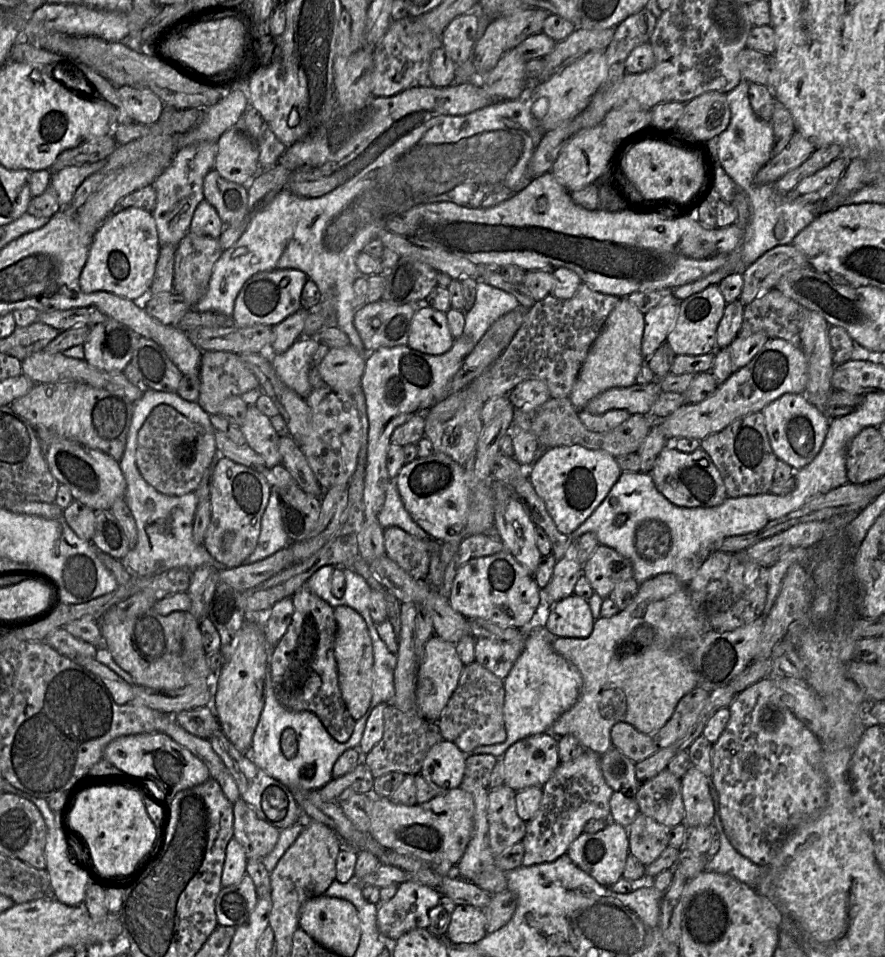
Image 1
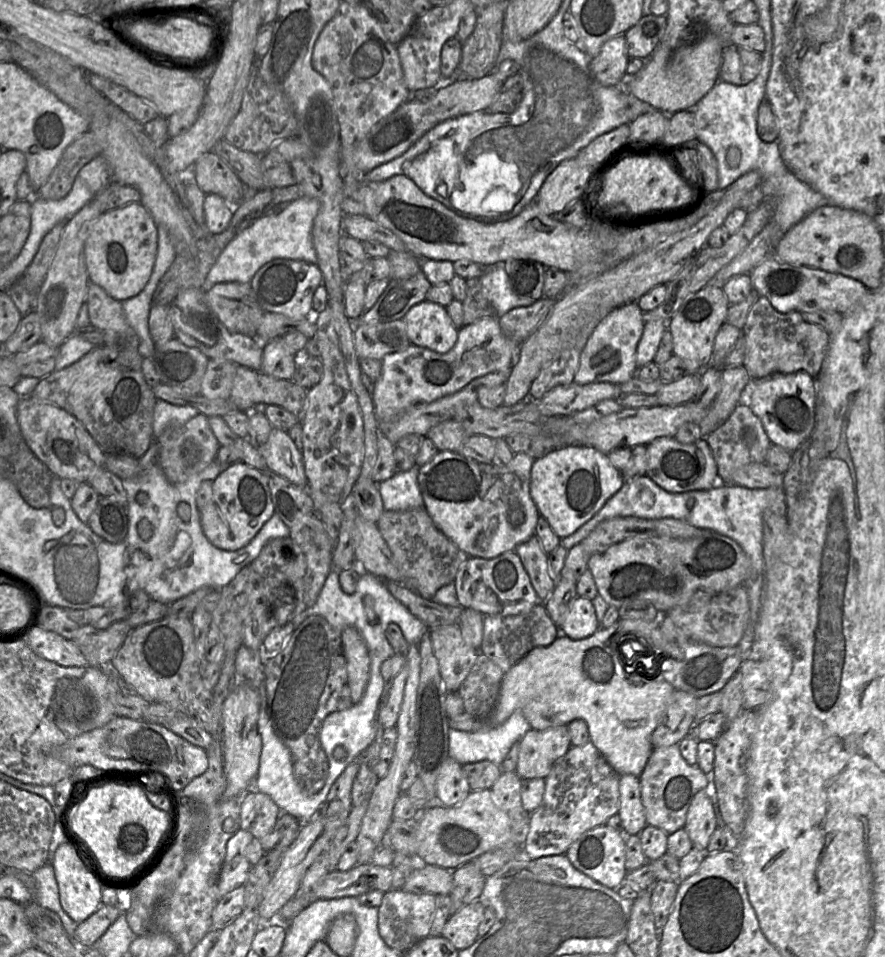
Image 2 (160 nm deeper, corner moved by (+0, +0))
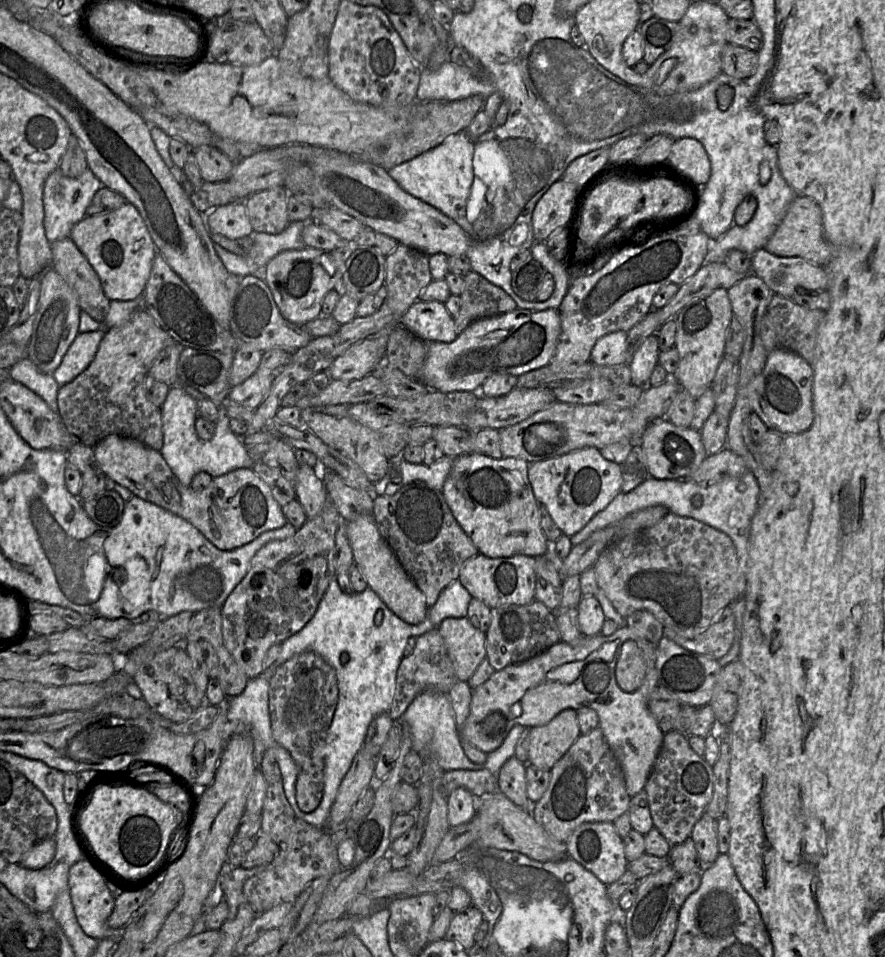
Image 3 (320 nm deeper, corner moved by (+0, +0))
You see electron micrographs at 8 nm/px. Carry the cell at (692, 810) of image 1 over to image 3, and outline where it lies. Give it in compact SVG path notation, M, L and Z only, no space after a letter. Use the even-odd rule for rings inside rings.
M703 813L693 827L691 838L702 864L709 866L715 862L719 853L717 840L717 820Z

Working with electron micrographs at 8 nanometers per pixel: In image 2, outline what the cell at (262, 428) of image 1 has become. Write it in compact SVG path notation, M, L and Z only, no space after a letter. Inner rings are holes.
M273 427L267 442L258 450L268 469L298 486L307 487L302 454L286 431Z

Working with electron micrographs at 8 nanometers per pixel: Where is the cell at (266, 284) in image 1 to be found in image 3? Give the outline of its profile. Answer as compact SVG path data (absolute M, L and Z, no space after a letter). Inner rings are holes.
M347 243L333 251L303 247L282 251L271 259L265 268L264 281L282 316L299 326L319 317L325 294L342 280L346 261L354 249L352 243Z

